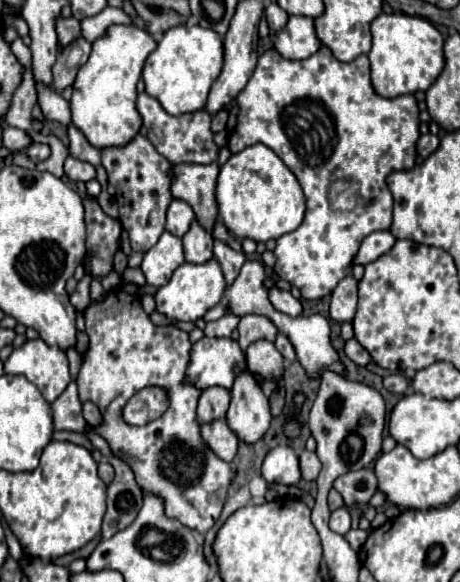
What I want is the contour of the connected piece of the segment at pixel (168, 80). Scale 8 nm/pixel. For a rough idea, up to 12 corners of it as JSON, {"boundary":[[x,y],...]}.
{"boundary":[[169,28],[147,56],[149,96],[181,116],[203,110],[223,38]]}

